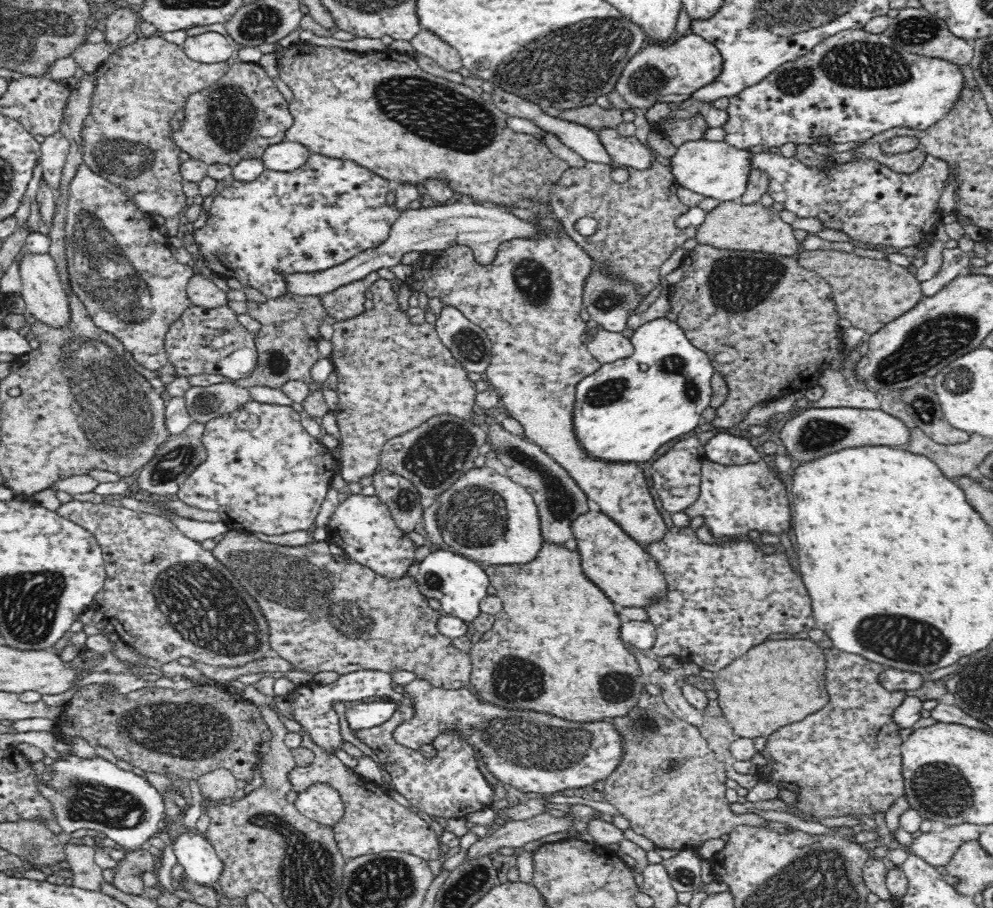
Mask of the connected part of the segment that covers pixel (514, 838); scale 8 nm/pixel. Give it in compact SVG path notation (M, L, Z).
M541 813L528 820L507 822L491 836L477 840L469 848L467 858L478 858L506 846L513 849L549 834L567 832L574 819L569 814L565 817L554 817L549 813Z

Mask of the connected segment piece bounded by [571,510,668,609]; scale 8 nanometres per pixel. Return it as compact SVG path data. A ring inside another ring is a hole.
M588 511L572 522L584 574L615 604L631 609L659 603L668 585L658 563L602 511Z

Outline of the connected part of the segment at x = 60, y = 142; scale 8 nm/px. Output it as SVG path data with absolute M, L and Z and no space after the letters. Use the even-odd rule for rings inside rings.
M62 131L54 132L50 136L44 137L41 142L41 156L43 179L47 186L53 190L58 189L62 168L70 152L70 141L62 134Z

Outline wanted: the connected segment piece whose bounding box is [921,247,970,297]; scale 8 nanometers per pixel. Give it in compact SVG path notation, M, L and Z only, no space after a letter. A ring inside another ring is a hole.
M955 247L942 250L942 265L940 271L930 280L921 282L921 291L924 297L935 295L942 290L951 280L956 279L961 272L970 265L970 256L967 252Z

